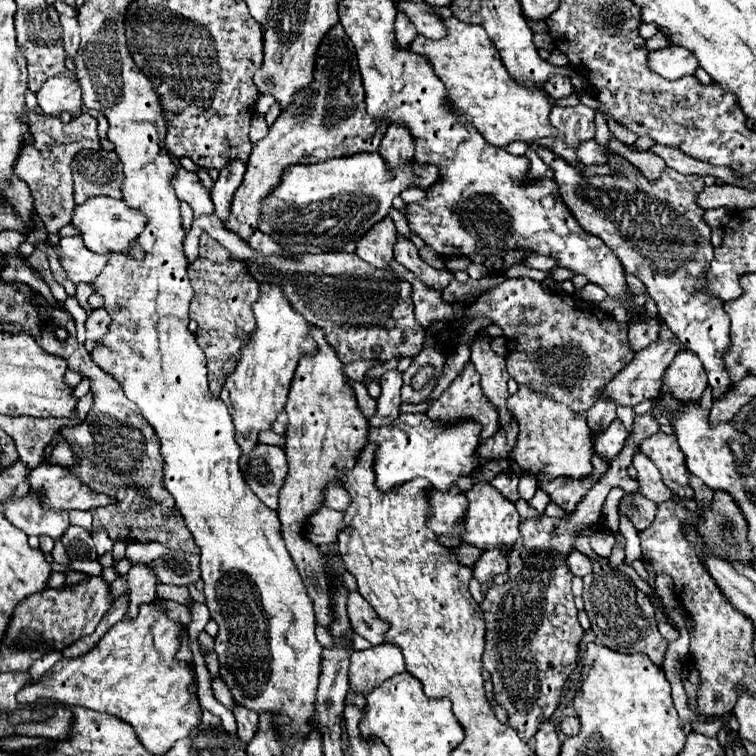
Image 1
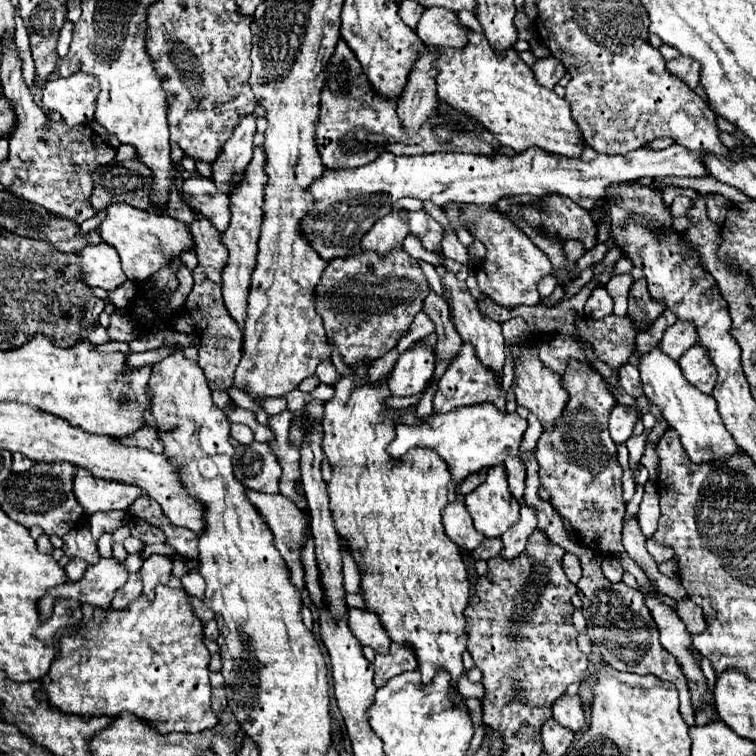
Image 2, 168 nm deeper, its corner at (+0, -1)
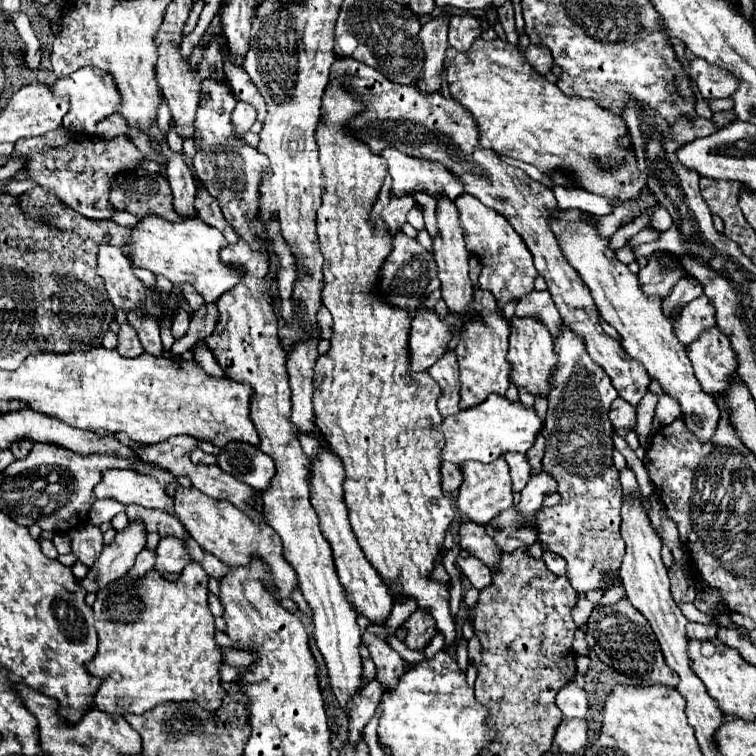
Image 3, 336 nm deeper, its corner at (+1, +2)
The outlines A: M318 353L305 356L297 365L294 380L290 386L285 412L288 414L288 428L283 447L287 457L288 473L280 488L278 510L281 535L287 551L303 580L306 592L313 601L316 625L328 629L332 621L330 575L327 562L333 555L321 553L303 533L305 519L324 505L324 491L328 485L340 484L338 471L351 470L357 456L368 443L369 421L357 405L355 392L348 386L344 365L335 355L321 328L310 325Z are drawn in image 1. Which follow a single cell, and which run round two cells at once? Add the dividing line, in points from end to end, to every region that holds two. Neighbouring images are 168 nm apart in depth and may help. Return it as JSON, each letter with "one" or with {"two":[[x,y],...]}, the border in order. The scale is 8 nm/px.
{"A":"one"}

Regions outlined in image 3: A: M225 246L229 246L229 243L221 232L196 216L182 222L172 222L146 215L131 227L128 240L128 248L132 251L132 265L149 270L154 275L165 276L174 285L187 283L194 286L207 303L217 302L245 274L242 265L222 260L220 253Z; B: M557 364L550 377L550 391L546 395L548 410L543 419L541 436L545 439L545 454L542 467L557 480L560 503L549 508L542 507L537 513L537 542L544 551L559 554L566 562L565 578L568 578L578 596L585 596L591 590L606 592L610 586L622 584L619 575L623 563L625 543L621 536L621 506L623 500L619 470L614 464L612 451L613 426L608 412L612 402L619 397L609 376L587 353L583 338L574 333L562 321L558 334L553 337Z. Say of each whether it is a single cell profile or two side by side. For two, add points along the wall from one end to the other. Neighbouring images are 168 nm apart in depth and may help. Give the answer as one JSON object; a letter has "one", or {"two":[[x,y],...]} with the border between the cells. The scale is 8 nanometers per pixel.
{"A":"one","B":"one"}

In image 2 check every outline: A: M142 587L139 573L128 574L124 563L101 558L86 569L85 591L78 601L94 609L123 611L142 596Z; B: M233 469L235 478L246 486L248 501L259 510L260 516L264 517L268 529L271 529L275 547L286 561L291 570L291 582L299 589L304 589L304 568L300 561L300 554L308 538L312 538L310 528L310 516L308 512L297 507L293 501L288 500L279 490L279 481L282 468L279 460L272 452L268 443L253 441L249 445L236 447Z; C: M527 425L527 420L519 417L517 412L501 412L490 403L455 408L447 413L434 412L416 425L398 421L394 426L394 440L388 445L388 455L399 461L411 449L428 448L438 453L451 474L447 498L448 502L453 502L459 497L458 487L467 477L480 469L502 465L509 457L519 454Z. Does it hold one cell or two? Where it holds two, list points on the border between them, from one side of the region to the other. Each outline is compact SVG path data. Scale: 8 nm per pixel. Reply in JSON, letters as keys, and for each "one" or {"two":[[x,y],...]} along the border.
{"A":{"two":[[130,574],[115,593],[110,607]]},"B":{"two":[[246,488],[265,493],[279,492]]},"C":"one"}

